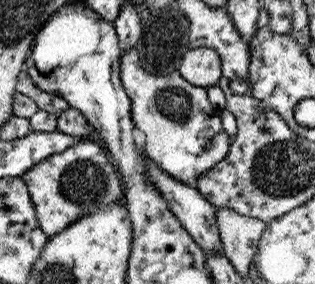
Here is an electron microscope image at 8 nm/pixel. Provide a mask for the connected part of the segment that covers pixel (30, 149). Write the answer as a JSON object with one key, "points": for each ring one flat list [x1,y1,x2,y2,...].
{"points":[[58,130,48,132,34,132,24,138,16,140,16,153,18,153,18,165,20,175,30,171,42,160,66,151,67,147,82,141,80,137,66,135]]}

